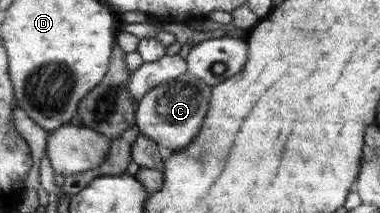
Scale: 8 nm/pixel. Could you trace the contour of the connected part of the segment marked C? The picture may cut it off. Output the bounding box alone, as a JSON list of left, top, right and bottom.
[136,73,212,152]

